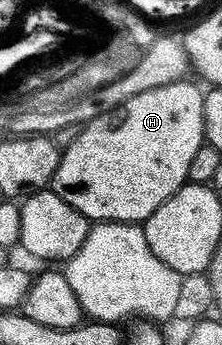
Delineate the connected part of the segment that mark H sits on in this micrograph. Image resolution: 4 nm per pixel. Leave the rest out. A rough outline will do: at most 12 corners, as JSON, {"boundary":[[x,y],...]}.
{"boundary":[[191,80],[86,123],[55,193],[95,222],[146,222],[205,144]]}

